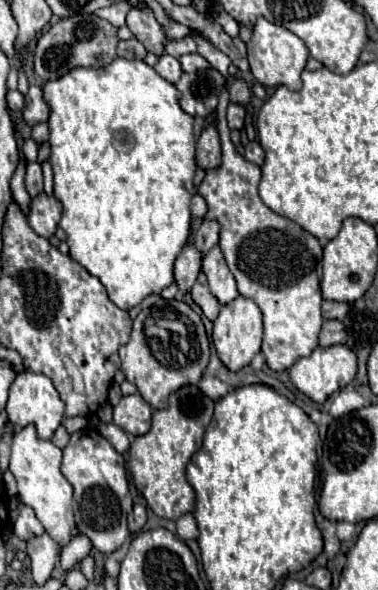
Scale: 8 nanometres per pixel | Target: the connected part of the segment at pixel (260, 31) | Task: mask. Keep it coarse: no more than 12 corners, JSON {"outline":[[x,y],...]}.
{"outline":[[258,18],[248,62],[262,86],[302,88],[308,48]]}

